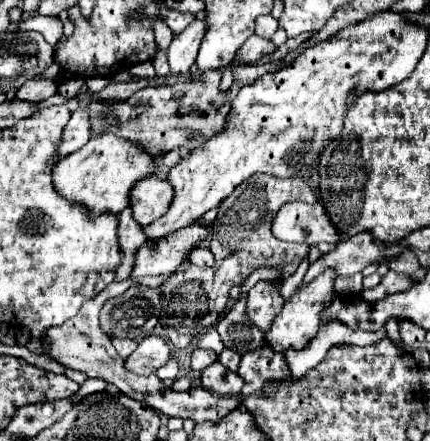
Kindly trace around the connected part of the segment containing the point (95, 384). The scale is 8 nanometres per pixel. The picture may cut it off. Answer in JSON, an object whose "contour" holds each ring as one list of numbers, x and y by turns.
{"contour":[[86,379,86,383,80,387,80,395,76,395,76,401,84,399,90,393,98,393,104,387,106,387,106,381,102,381,102,379]]}

